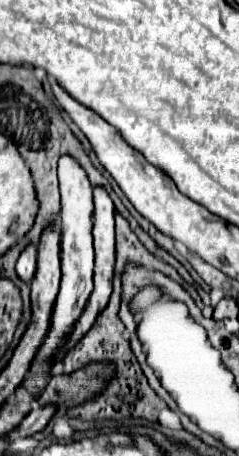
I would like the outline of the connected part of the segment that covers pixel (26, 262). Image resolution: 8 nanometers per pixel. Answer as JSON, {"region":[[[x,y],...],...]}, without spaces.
{"region":[[[28,244],[16,262],[16,272],[26,282],[34,276],[34,268],[36,268],[36,246]]]}

